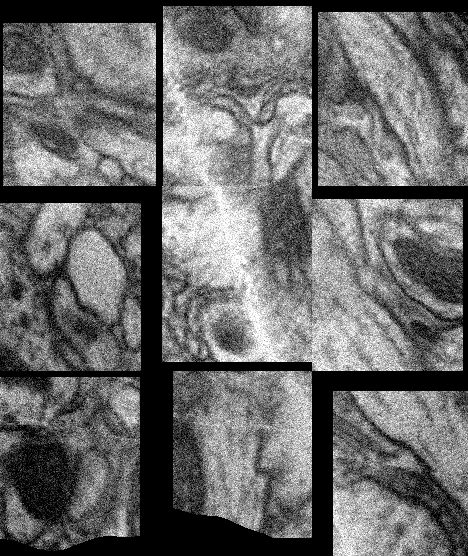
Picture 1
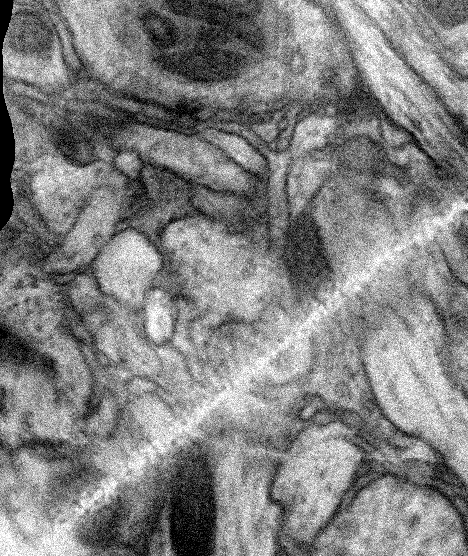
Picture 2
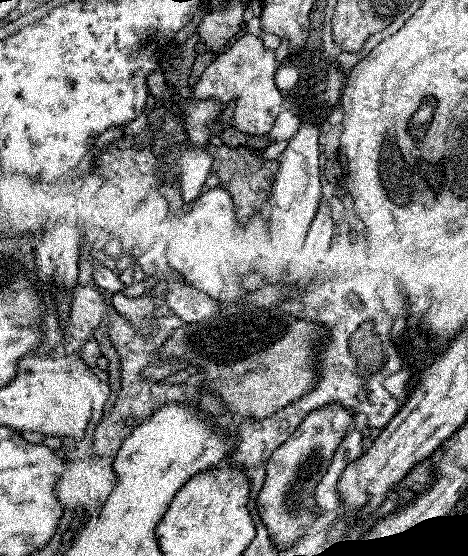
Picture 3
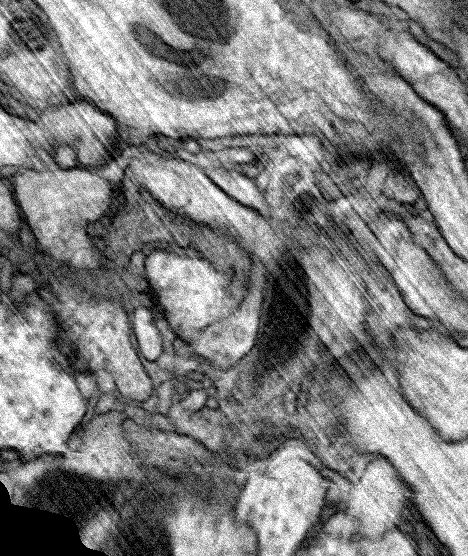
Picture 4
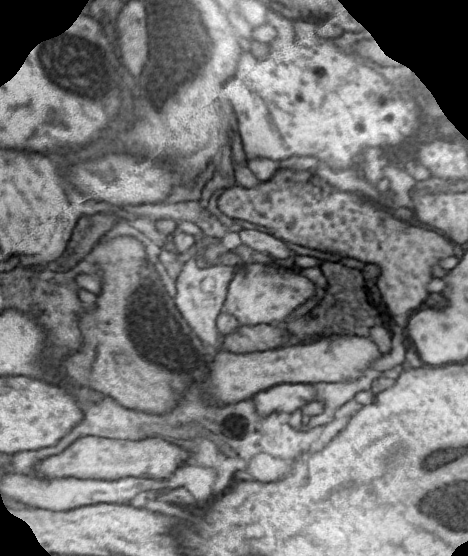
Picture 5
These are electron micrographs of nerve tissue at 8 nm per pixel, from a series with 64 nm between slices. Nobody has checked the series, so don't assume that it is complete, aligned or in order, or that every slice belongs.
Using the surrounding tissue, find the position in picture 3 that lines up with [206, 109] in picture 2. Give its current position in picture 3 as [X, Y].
[350, 186]

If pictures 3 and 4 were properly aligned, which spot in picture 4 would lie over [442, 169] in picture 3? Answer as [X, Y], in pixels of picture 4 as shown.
[203, 39]

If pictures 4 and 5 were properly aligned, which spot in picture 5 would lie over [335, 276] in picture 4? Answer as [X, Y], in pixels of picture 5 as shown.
[161, 402]

